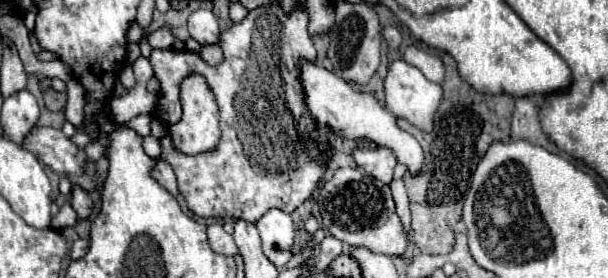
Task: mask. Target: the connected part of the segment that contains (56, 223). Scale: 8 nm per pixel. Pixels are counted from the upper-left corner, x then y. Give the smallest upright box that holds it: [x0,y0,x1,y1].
[52,202,78,230]

